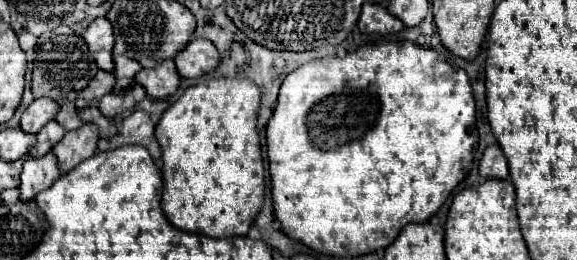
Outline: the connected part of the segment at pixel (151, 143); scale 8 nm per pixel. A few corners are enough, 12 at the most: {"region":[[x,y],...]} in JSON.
{"region":[[137,109],[121,121],[111,137],[113,147],[143,145],[155,161],[161,147],[155,141],[149,113]]}

